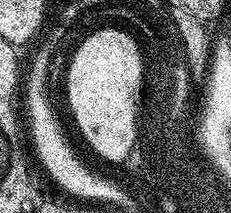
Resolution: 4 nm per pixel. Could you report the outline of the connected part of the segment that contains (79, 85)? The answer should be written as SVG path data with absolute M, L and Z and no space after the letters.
M123 28L93 30L74 47L67 66L67 102L75 117L75 126L87 146L103 160L107 156L122 156L135 134L135 90L144 86L145 54Z

